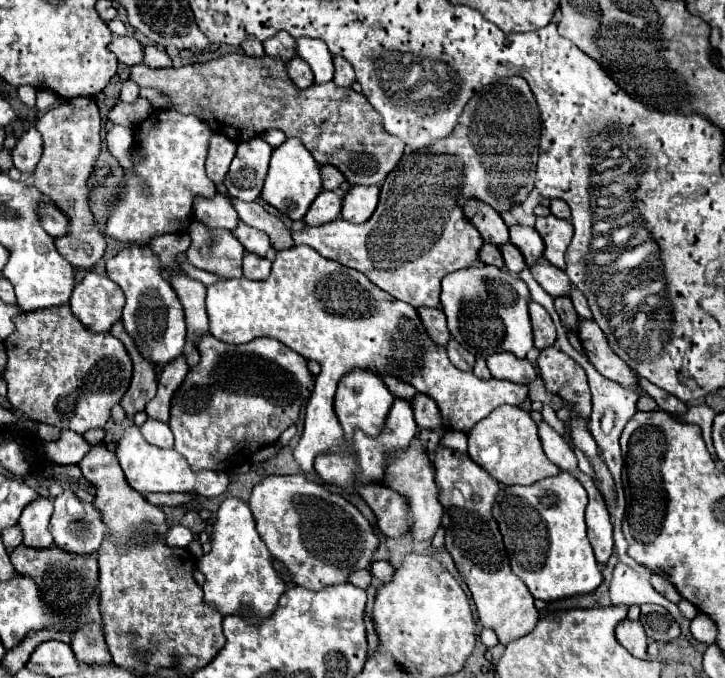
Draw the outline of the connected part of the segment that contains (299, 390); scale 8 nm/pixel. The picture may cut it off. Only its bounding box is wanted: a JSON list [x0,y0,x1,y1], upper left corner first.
[168,334,314,472]

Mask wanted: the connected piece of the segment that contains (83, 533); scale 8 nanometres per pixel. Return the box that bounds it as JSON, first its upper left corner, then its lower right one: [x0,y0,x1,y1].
[50,490,108,556]

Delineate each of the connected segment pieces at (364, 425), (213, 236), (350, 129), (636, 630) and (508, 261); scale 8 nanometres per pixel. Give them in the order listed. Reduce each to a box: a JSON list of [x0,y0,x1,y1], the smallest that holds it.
[[334,370,392,438],[186,220,244,278],[130,52,404,190],[616,620,648,658],[500,242,526,274]]

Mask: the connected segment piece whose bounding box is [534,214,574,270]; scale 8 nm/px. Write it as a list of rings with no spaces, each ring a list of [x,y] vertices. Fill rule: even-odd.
[[[546,216],[546,218],[536,218],[536,226],[538,234],[544,240],[544,256],[550,264],[554,264],[556,268],[564,270],[566,262],[564,262],[564,252],[572,240],[574,228],[568,220],[560,220],[556,216]]]

